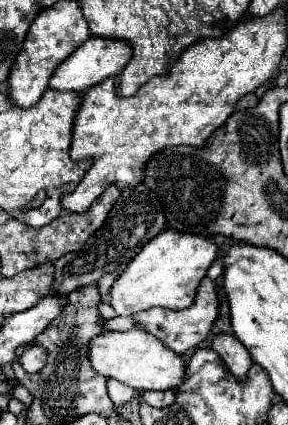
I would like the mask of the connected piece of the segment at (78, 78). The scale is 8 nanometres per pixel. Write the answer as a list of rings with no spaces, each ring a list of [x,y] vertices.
[[[93,36],[85,44],[81,44],[81,48],[73,56],[69,56],[65,62],[61,62],[57,72],[51,76],[49,88],[87,92],[87,88],[99,84],[101,80],[121,74],[121,70],[127,66],[129,60],[131,60],[131,44],[129,42],[115,40],[115,38]]]

